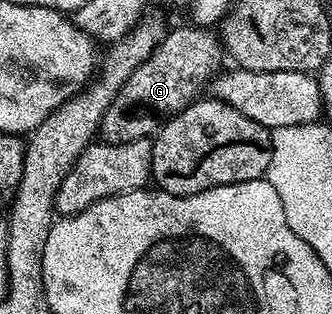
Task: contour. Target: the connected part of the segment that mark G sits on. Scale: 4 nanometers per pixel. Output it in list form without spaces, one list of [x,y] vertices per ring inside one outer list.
[[[191,23],[169,28],[160,46],[132,72],[118,95],[114,95],[110,107],[106,107],[106,115],[100,120],[99,140],[111,146],[151,138],[168,118],[191,105],[203,94],[200,93],[203,89],[205,92],[214,75],[221,72],[223,61],[225,49],[211,28]]]

